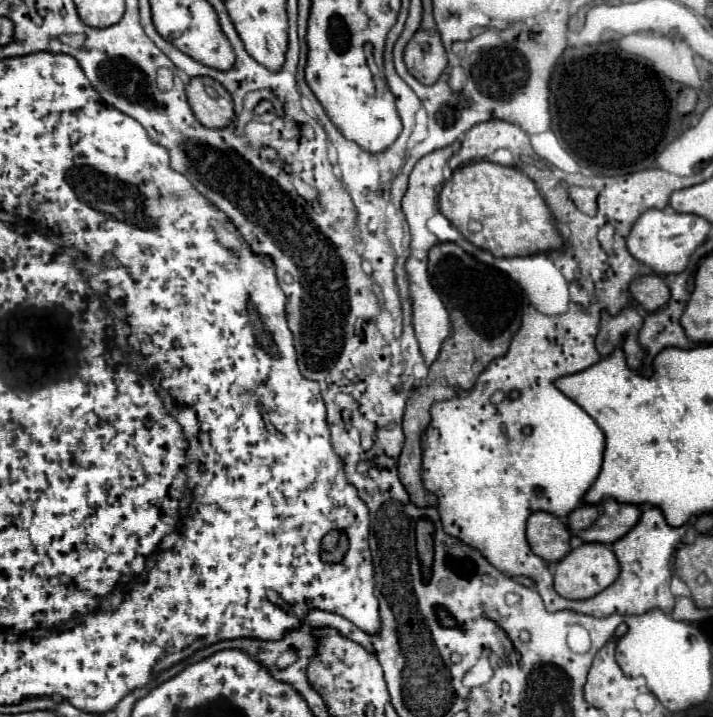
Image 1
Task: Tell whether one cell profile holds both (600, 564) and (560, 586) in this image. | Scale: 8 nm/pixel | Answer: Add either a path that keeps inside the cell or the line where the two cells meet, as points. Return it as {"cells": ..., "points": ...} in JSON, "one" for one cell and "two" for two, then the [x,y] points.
{"cells":"one","points":[[581,572]]}

